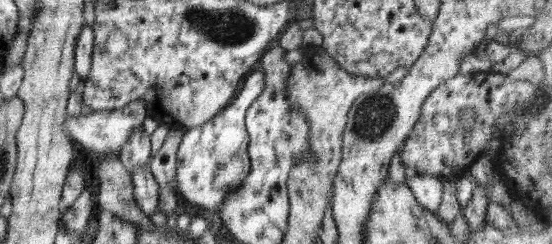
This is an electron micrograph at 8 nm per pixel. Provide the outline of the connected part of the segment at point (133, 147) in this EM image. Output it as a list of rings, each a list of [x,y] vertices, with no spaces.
[[[139,124],[137,128],[133,128],[119,152],[121,162],[129,173],[131,170],[146,167],[151,157],[151,136],[145,132],[143,125]]]

